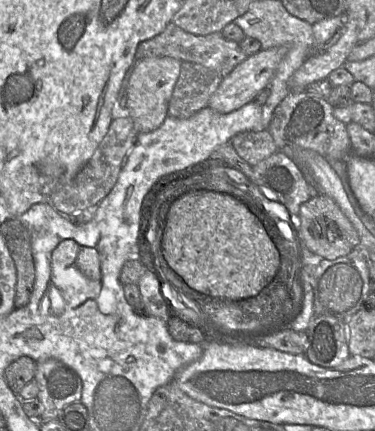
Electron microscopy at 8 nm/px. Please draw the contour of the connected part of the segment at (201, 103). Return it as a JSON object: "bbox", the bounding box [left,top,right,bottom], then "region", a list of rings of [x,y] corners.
{"bbox":[168,62,223,119],"region":[[[182,62],[168,106],[168,115],[187,119],[208,107],[209,100],[223,77],[212,69],[193,62]]]}

